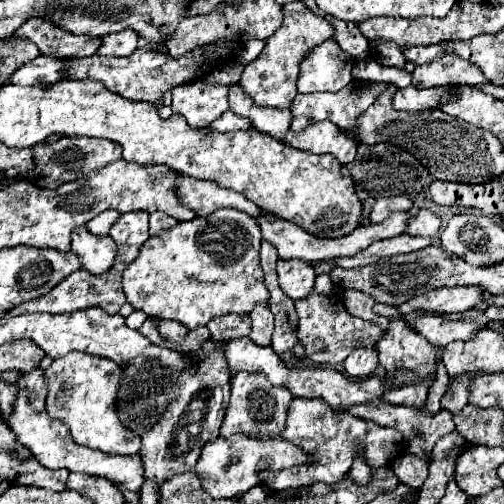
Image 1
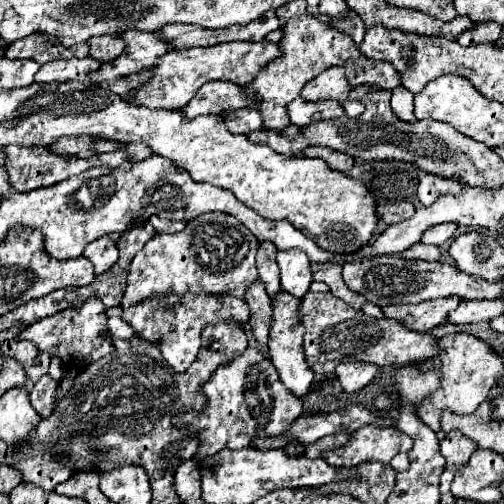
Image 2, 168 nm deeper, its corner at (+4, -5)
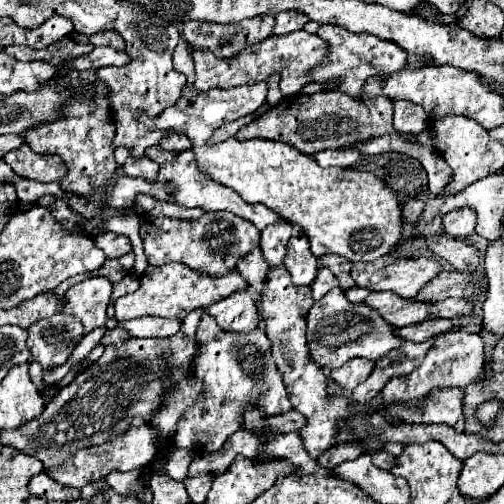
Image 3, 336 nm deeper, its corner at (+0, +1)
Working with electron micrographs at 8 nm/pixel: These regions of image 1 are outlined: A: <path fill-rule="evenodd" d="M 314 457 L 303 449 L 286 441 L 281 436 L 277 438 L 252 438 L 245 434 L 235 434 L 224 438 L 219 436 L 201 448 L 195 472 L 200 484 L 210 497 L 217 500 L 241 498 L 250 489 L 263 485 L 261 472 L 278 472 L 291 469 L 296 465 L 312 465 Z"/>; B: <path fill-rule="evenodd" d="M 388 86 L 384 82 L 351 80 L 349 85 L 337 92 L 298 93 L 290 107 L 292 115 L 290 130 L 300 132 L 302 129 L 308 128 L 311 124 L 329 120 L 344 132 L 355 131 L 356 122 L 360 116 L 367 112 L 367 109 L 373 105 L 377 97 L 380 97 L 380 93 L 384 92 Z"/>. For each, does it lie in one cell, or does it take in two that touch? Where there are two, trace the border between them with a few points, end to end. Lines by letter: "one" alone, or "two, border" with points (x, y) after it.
A: one
B: one

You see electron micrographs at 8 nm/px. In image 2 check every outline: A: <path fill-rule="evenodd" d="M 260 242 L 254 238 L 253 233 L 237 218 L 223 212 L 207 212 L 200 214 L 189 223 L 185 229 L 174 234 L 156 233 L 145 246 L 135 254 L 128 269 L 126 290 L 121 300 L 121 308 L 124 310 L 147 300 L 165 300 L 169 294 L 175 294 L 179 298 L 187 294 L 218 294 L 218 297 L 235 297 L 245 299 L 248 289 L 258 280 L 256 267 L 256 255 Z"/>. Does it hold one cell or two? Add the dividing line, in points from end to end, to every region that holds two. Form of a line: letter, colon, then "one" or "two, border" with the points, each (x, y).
A: one

